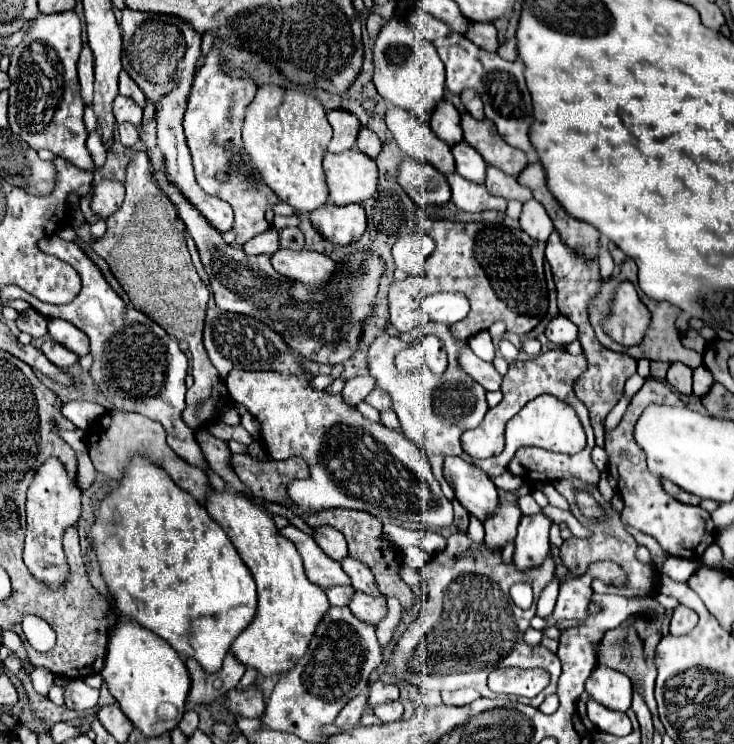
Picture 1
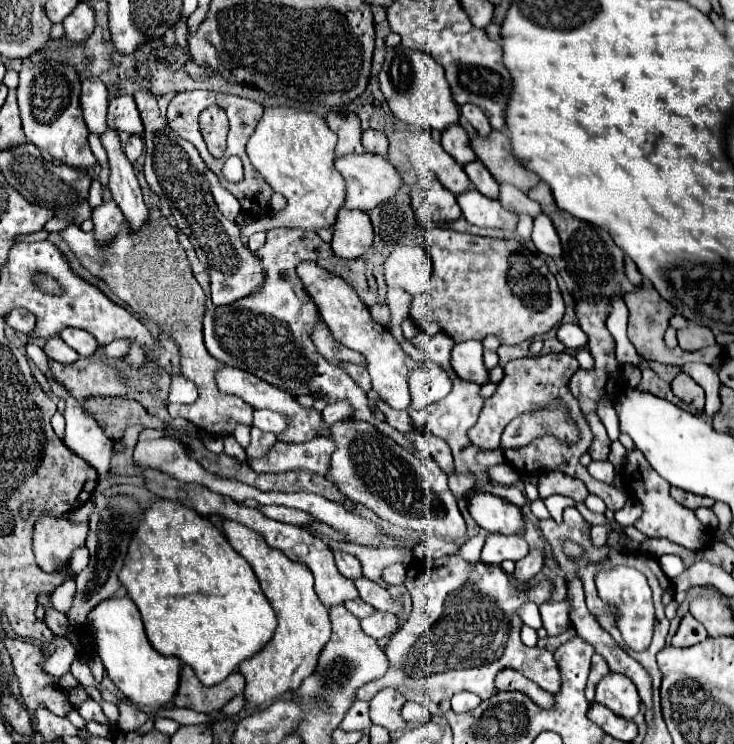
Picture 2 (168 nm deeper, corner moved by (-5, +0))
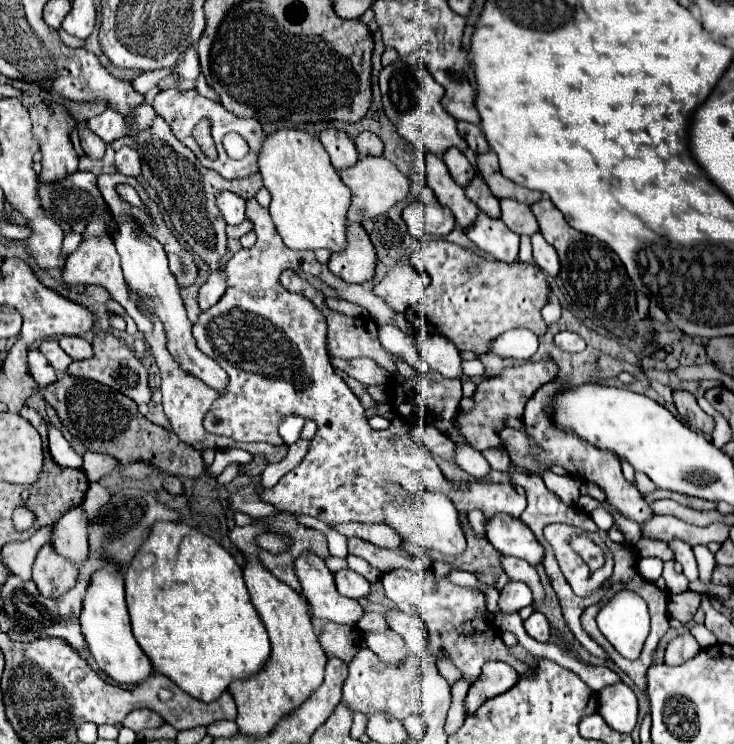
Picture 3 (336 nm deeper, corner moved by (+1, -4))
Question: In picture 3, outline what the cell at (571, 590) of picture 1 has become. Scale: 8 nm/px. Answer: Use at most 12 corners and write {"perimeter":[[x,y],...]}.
{"perimeter":[[542,612],[524,620],[528,636],[538,642],[550,640],[550,626]]}

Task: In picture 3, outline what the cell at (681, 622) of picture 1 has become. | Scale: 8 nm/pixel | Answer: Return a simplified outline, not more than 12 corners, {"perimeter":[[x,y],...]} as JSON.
{"perimeter":[[682,634],[666,648],[668,666],[684,664],[700,652],[692,634]]}

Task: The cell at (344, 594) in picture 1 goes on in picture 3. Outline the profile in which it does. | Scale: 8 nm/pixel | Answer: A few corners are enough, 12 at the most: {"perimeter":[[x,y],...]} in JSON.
{"perimeter":[[374,612],[358,620],[356,626],[368,632],[390,628],[382,614]]}

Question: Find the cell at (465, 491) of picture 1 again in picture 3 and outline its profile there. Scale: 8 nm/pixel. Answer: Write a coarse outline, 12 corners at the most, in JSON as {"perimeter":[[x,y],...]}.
{"perimeter":[[494,516],[486,538],[532,566],[542,544],[518,518]]}

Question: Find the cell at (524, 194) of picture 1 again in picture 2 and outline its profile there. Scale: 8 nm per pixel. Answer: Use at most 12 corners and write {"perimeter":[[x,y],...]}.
{"perimeter":[[500,184],[500,204],[516,214],[540,214],[540,204],[512,184]]}

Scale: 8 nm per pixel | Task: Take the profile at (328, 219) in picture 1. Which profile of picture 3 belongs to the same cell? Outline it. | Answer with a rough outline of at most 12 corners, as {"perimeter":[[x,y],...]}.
{"perimeter":[[360,224],[328,268],[350,284],[374,278],[376,250]]}

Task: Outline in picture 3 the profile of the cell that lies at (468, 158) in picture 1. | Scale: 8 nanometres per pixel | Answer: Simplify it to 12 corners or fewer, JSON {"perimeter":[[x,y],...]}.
{"perimeter":[[482,178],[466,186],[466,196],[490,218],[500,218],[498,198]]}

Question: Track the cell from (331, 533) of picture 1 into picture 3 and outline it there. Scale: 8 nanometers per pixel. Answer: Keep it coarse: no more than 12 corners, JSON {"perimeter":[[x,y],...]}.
{"perimeter":[[354,570],[334,574],[342,596],[364,600],[370,584]]}

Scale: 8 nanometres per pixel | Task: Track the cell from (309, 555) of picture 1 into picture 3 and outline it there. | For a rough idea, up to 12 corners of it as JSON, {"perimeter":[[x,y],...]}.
{"perimeter":[[300,556],[296,576],[316,620],[356,624],[364,614],[334,586],[322,558]]}

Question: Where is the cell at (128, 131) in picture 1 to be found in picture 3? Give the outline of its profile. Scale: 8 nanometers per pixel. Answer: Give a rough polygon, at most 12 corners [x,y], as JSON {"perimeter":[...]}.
{"perimeter":[[128,146],[116,152],[116,168],[140,176],[140,156]]}

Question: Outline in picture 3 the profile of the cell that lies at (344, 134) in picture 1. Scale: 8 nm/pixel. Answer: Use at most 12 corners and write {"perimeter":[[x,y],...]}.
{"perimeter":[[328,128],[320,142],[336,170],[358,162],[354,140]]}

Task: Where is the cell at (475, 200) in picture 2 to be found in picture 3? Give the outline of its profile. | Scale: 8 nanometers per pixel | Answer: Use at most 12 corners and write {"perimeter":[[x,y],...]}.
{"perimeter":[[478,214],[466,234],[486,256],[518,260],[520,236]]}

